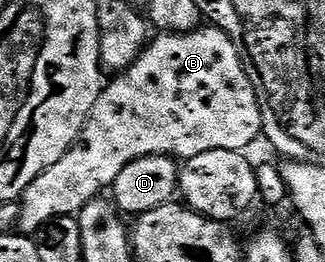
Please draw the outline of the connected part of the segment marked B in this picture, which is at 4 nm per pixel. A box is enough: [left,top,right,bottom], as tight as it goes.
[18,25,263,237]

